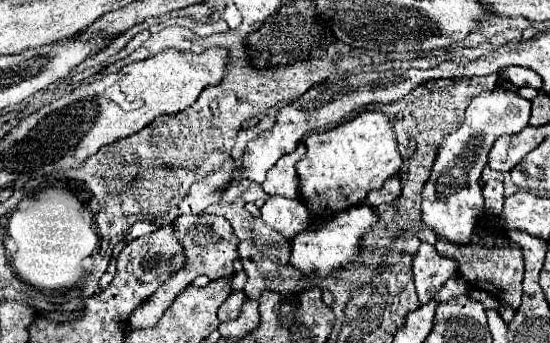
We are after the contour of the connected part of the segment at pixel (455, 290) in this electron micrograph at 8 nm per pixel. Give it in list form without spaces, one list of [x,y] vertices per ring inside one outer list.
[[[454,276],[450,278],[450,282],[446,282],[446,286],[442,288],[442,292],[438,292],[438,302],[448,302],[450,298],[454,296],[462,296],[462,294],[468,294],[470,288],[468,288],[468,282],[462,278],[462,276]]]

